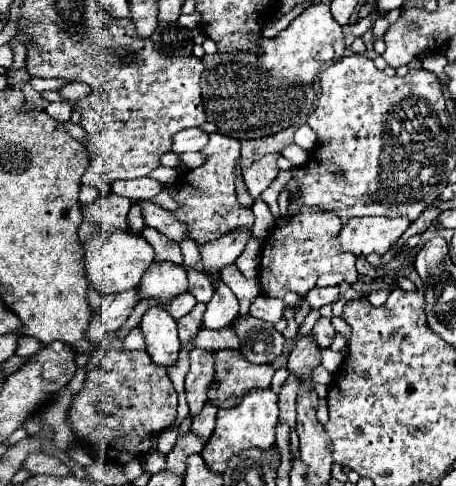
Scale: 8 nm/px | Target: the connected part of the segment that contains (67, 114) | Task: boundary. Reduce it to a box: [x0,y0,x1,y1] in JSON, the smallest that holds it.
[45,101,71,123]

